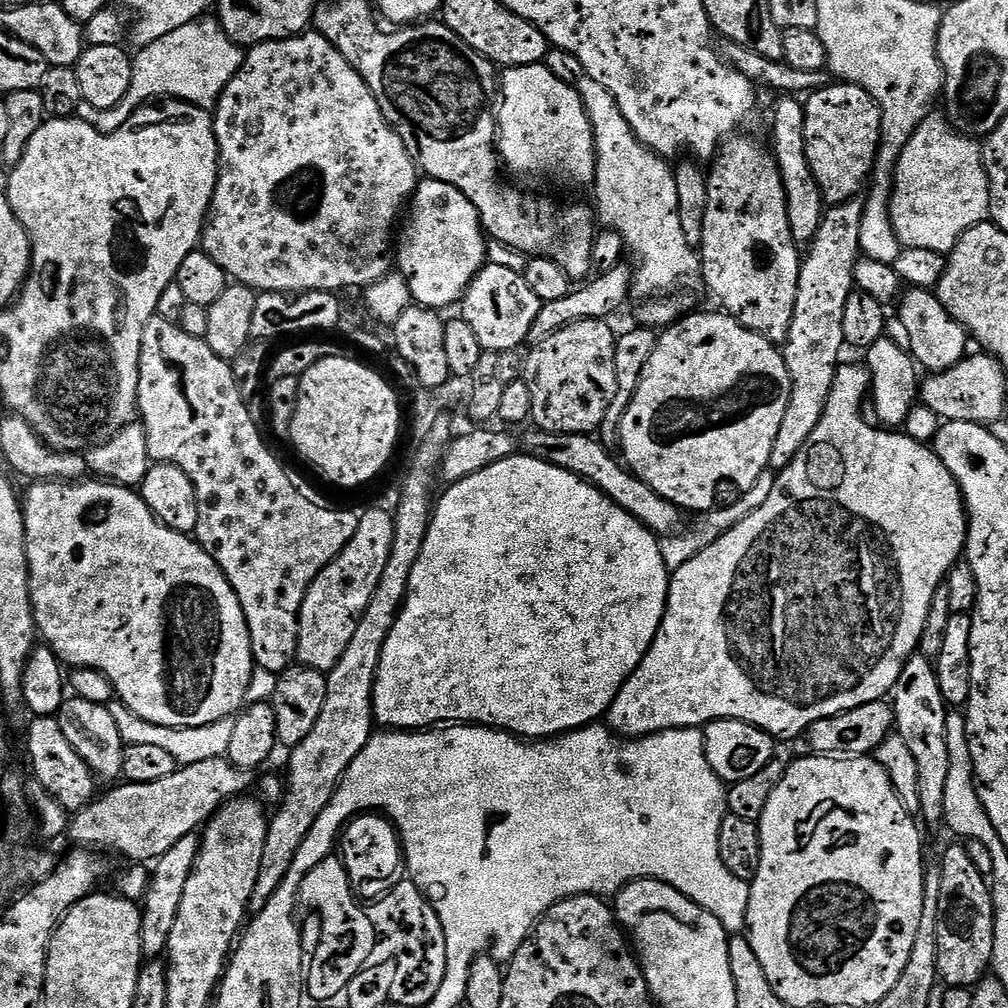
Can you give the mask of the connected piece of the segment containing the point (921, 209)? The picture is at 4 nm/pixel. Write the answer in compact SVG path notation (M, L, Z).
M929 114L918 130L914 130L898 158L890 211L895 234L903 247L934 250L945 256L949 254L961 234L976 224L985 223L988 216L988 175L984 173L981 145L973 137L956 131L947 116Z

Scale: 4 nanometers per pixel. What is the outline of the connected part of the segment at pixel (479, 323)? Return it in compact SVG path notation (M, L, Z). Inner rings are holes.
M485 263L473 278L458 304L459 315L466 322L470 322L484 351L501 354L525 346L540 308L538 294L534 294L534 290L526 286L526 278L521 273L490 263Z

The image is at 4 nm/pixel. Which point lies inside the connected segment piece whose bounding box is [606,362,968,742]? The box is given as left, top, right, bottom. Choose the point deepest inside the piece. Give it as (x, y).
(810, 606)

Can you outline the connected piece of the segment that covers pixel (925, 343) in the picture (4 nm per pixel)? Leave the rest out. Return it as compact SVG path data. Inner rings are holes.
M909 287L899 297L899 308L900 324L904 327L905 334L908 335L906 347L921 369L929 373L944 372L947 368L953 368L956 363L965 359L969 351L967 350L968 344L970 345L968 331L953 318L946 310L946 306L942 306L935 291Z

